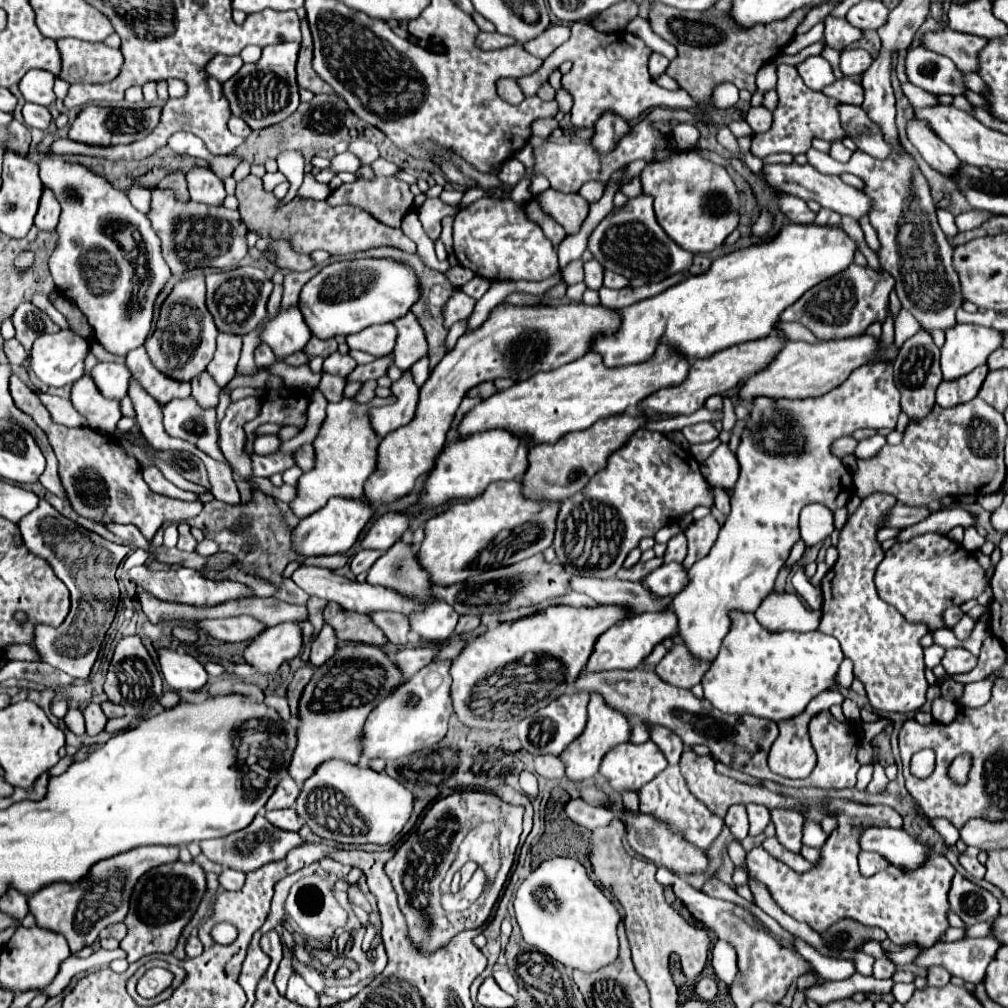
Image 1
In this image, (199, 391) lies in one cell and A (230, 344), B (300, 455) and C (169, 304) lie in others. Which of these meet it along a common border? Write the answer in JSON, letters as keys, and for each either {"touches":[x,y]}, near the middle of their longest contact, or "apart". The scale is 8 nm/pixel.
{"A":{"touches":[213,377]},"B":"apart","C":{"touches":[197,373]}}

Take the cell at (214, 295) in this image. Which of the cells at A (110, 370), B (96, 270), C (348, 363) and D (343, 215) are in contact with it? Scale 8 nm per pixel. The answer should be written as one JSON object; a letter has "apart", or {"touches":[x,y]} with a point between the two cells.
{"A":"apart","B":"apart","C":"apart","D":"apart"}

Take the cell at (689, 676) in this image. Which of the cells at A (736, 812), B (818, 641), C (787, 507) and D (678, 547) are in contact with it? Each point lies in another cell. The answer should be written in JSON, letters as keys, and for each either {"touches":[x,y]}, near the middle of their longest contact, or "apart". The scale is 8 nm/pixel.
{"A":"apart","B":{"touches":[704,673]},"C":{"touches":[693,657]},"D":"apart"}

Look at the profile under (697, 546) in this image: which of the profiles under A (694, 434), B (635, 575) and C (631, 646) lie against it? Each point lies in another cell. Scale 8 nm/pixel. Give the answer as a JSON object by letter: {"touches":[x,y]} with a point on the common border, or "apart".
{"A":"apart","B":"apart","C":"apart"}

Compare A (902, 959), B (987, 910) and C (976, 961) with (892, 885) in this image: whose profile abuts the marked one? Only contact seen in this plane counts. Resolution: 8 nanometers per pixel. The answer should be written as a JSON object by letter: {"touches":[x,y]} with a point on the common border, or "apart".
{"A":{"touches":[914,943]},"B":{"touches":[948,891]},"C":{"touches":[931,946]}}

